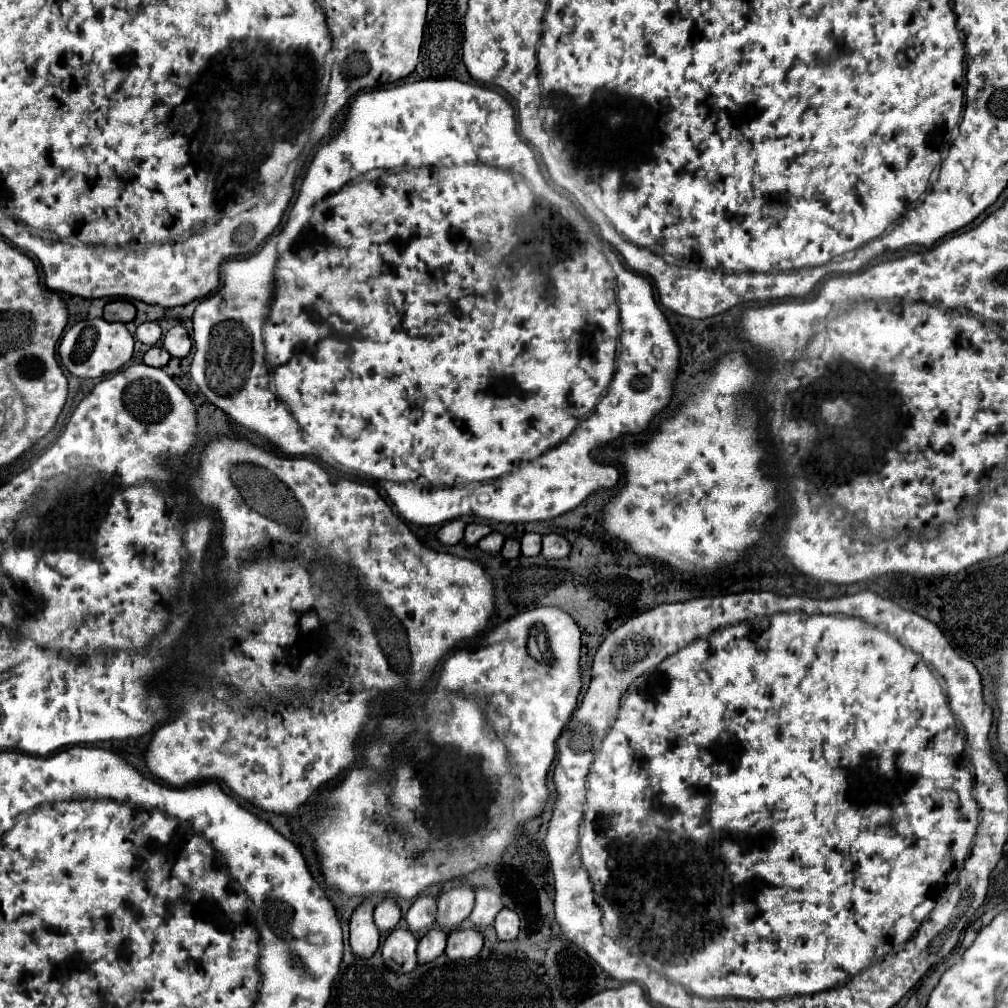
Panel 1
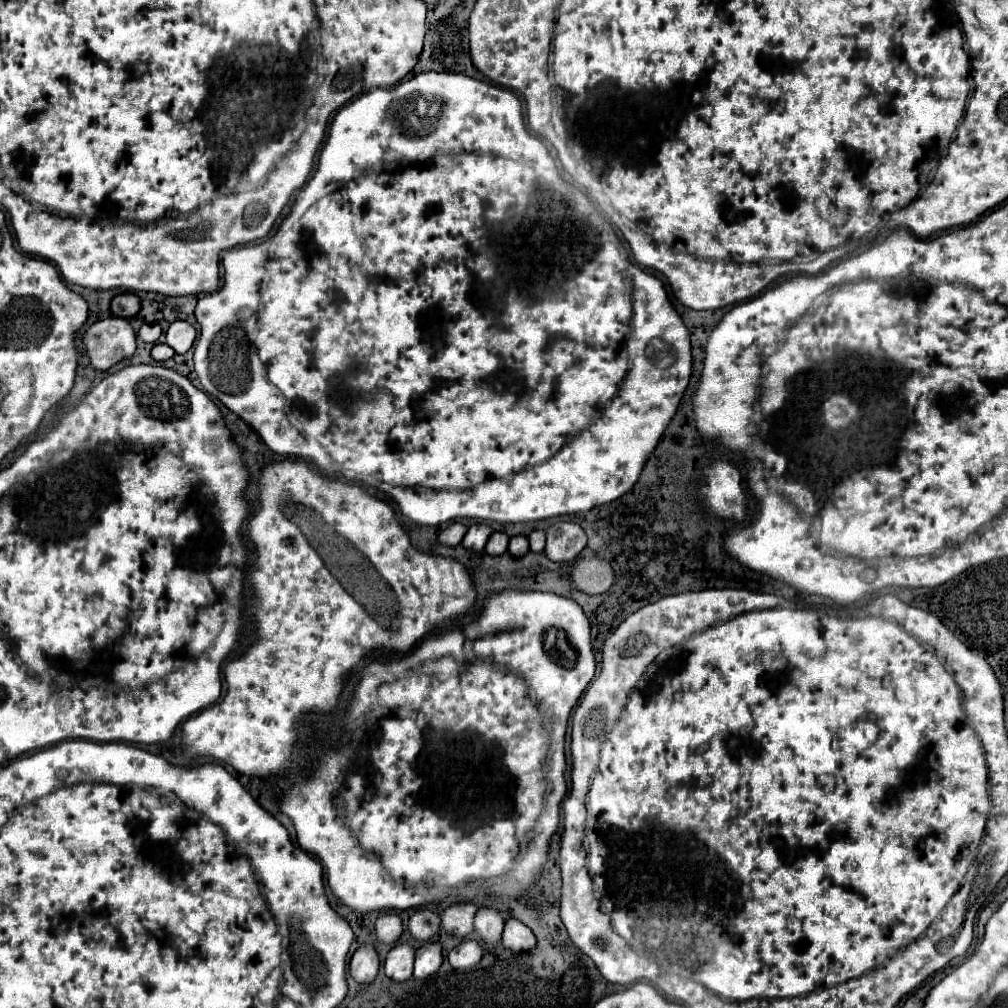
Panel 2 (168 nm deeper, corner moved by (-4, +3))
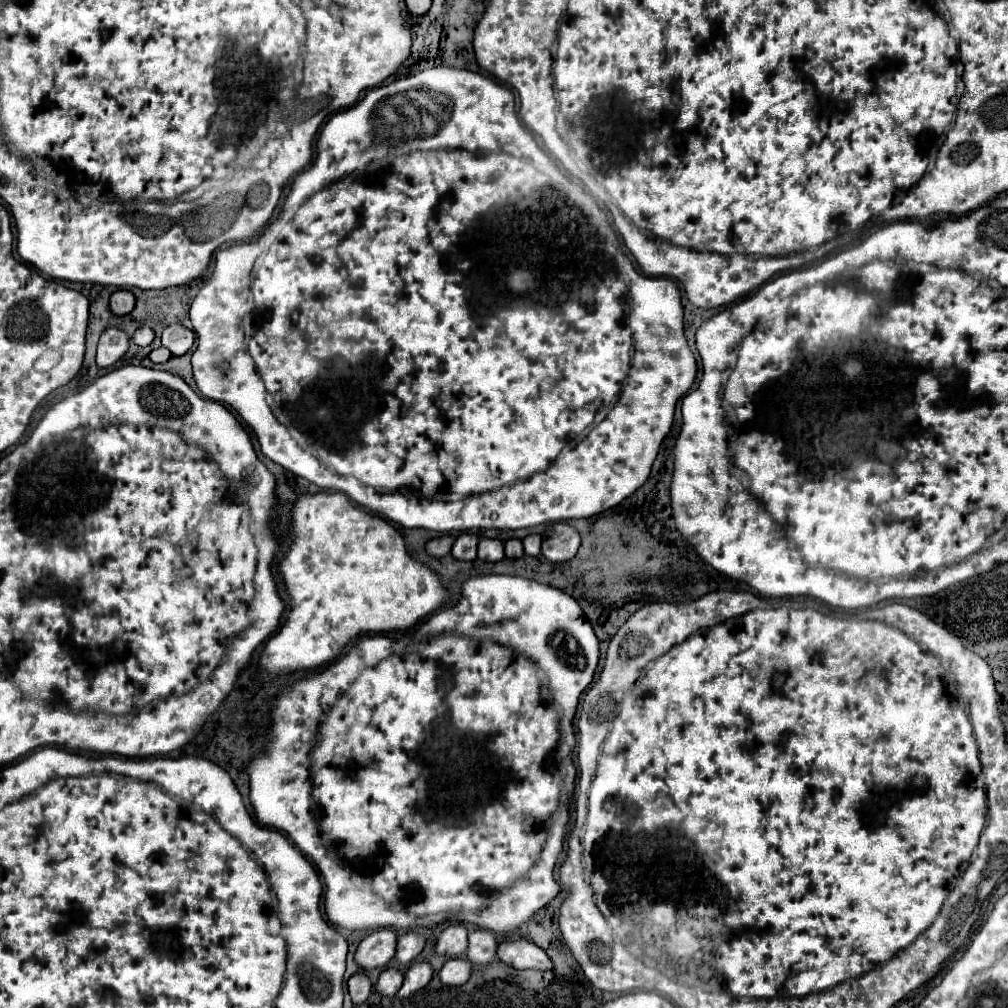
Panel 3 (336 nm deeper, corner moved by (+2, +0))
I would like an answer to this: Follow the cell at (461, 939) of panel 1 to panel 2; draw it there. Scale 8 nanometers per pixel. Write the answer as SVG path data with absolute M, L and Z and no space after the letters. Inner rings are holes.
M462 941L448 953L448 961L454 971L472 969L482 959L482 947L476 941Z

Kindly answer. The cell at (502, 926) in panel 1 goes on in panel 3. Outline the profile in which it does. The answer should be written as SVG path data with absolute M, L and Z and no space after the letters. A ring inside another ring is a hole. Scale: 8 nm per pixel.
M512 936L500 942L498 958L516 970L550 970L552 962L542 948L524 936Z

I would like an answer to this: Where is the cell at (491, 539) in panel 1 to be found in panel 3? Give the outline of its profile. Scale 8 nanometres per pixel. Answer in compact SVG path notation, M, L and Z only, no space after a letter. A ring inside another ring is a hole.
M482 538L478 544L478 558L484 562L498 562L504 558L504 544L500 540Z

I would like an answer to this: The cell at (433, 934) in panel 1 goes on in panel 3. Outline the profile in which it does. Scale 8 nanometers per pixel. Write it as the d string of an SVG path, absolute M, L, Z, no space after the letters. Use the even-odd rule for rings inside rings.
M412 962L406 976L404 976L404 984L398 990L400 998L406 998L414 992L418 992L420 988L424 988L432 978L432 966L428 962Z

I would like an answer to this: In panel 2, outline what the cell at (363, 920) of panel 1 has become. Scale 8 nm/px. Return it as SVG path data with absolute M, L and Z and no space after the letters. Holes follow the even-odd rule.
M364 945L354 953L350 961L350 975L354 977L356 983L370 985L378 975L378 965L380 961L376 955L376 949L372 945Z

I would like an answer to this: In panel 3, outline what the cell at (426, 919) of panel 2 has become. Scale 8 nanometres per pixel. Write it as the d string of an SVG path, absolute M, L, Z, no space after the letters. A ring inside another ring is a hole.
M406 932L398 938L398 950L396 950L396 960L402 966L408 966L416 960L416 956L422 952L426 944L426 938L418 932Z

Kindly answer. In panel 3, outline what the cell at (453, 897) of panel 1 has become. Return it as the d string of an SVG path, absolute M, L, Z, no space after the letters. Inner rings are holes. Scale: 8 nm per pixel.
M454 922L446 930L442 930L436 942L436 952L448 958L464 956L466 948L468 948L468 928L462 922Z

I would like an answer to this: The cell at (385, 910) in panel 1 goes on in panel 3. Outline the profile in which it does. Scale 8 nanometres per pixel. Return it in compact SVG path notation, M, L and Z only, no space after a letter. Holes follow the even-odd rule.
M382 928L382 930L374 930L372 934L368 934L358 950L356 950L356 962L362 970L374 970L374 968L384 968L396 952L396 932Z

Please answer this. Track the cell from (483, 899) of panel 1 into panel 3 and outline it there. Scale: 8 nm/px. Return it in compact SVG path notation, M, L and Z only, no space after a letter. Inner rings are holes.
M476 928L470 932L468 936L468 952L466 958L472 964L490 964L496 958L496 948L498 948L498 940L496 934L484 928Z

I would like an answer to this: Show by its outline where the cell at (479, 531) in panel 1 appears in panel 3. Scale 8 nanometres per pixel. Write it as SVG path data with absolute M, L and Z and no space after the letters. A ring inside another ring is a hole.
M460 534L452 546L452 556L458 560L474 560L478 548L478 536L476 534Z

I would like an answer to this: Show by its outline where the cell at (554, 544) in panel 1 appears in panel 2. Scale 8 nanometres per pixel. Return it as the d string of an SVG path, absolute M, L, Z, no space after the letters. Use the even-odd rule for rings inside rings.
M558 521L546 529L544 553L552 561L574 561L586 547L586 533L578 523Z

